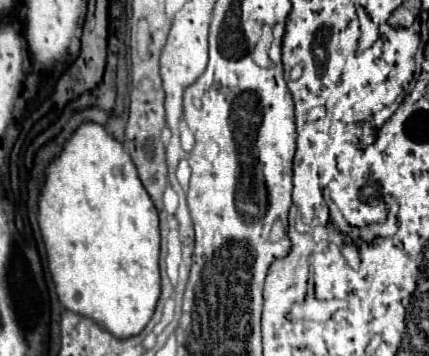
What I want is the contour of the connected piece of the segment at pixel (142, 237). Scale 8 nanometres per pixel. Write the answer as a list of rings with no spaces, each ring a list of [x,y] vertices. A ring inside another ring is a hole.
[[[83,123],[65,143],[61,155],[47,167],[39,197],[39,227],[61,305],[71,313],[95,321],[113,337],[129,339],[139,335],[153,317],[161,297],[159,217],[137,177],[135,165],[123,145],[115,141],[105,127]]]

